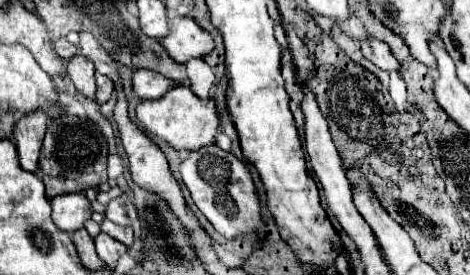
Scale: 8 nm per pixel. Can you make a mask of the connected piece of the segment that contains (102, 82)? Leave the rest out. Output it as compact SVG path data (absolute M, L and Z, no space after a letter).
M95 75L95 79L97 79L97 93L95 93L95 101L99 103L99 105L103 105L105 101L109 101L111 99L111 95L113 95L113 91L115 91L115 87L113 87L113 83L111 83L111 79L107 79L105 75Z

